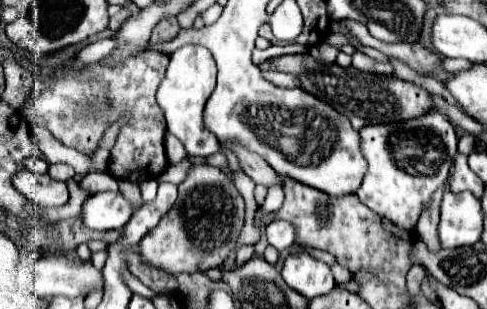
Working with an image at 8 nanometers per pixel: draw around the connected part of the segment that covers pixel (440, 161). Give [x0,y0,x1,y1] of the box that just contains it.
[355,110,457,230]

